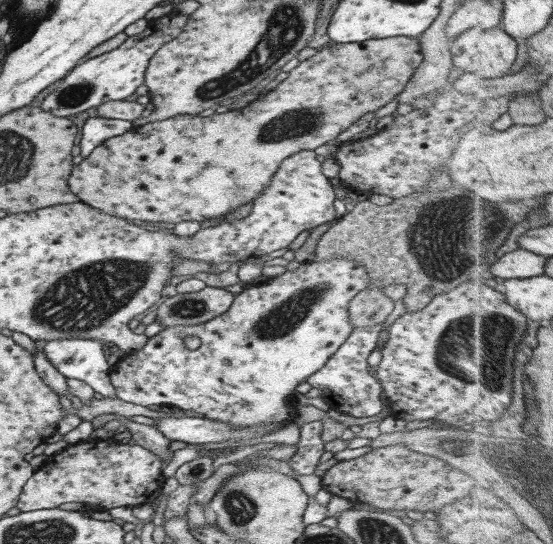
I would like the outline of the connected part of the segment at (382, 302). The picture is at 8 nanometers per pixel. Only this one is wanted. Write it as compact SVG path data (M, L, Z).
M382 286L362 289L348 304L349 322L355 328L381 324L391 313L393 303L384 295Z

